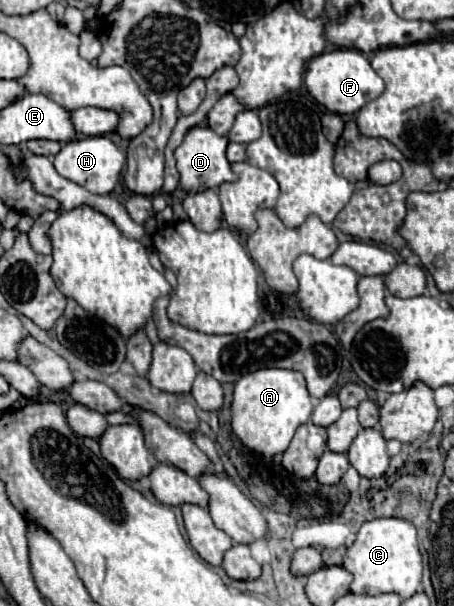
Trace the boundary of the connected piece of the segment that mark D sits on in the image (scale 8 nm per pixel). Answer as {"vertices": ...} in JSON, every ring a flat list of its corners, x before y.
{"vertices":[[193,127,187,131,181,147,175,151,177,159,177,171,179,171,179,185,187,193,199,193,201,189,219,187,221,183,235,181,237,175,231,171,231,165,225,157,227,149,227,137,219,137,209,127]]}

